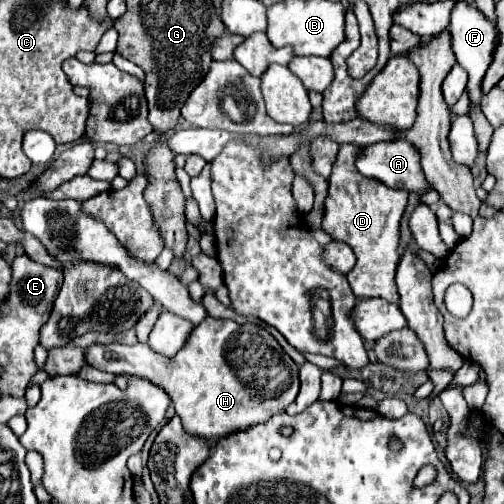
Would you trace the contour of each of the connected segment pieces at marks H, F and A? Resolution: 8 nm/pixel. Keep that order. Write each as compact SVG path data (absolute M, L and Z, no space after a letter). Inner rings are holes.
M206 317L200 325L196 325L188 335L186 345L178 351L176 357L164 357L152 351L148 344L144 343L136 343L136 345L98 343L86 349L86 363L100 371L128 373L136 377L148 377L148 381L156 381L156 385L168 389L174 409L184 423L184 429L208 441L226 437L238 429L248 429L256 423L264 423L272 415L286 411L286 407L296 399L300 389L298 365L290 361L290 357L284 353L278 341L264 327L256 323L238 325L232 319L216 319L216 317ZM246 361L268 361L268 367L258 367L258 369L268 369L268 377L272 375L270 373L272 367L276 367L276 373L284 371L284 379L282 379L284 387L278 391L280 397L264 397L264 395L276 395L276 393L268 391L266 387L258 389L254 381L242 383L240 373L246 367Z
M458 1L452 9L452 19L450 19L450 27L448 27L450 35L452 35L452 47L454 47L454 55L456 61L462 69L466 69L468 73L468 99L470 99L470 107L474 107L476 103L480 103L482 99L482 91L480 91L480 83L482 77L488 69L488 65L492 63L492 53L496 49L496 37L498 31L494 27L492 21L488 21L484 17L484 13L480 9L476 9L476 5L466 3L466 1Z
M400 137L400 141L376 143L376 145L364 147L364 151L356 159L356 167L362 175L374 177L374 179L378 179L378 181L382 181L382 183L386 183L388 187L394 187L394 189L406 189L406 191L412 191L412 193L418 193L418 191L426 193L426 191L432 189L428 185L426 175L424 175L422 165L420 165L420 151L412 143L408 143L404 137Z

